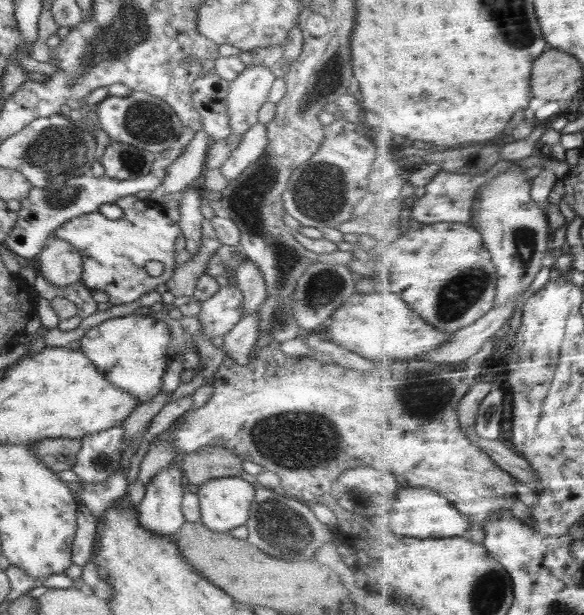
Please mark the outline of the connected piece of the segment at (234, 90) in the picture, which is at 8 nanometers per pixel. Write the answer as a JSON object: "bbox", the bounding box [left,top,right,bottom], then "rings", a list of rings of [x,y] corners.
{"bbox":[226,63,275,136],"rings":[[[253,63],[230,82],[226,103],[233,134],[241,136],[258,122],[259,109],[275,79],[269,67]]]}

